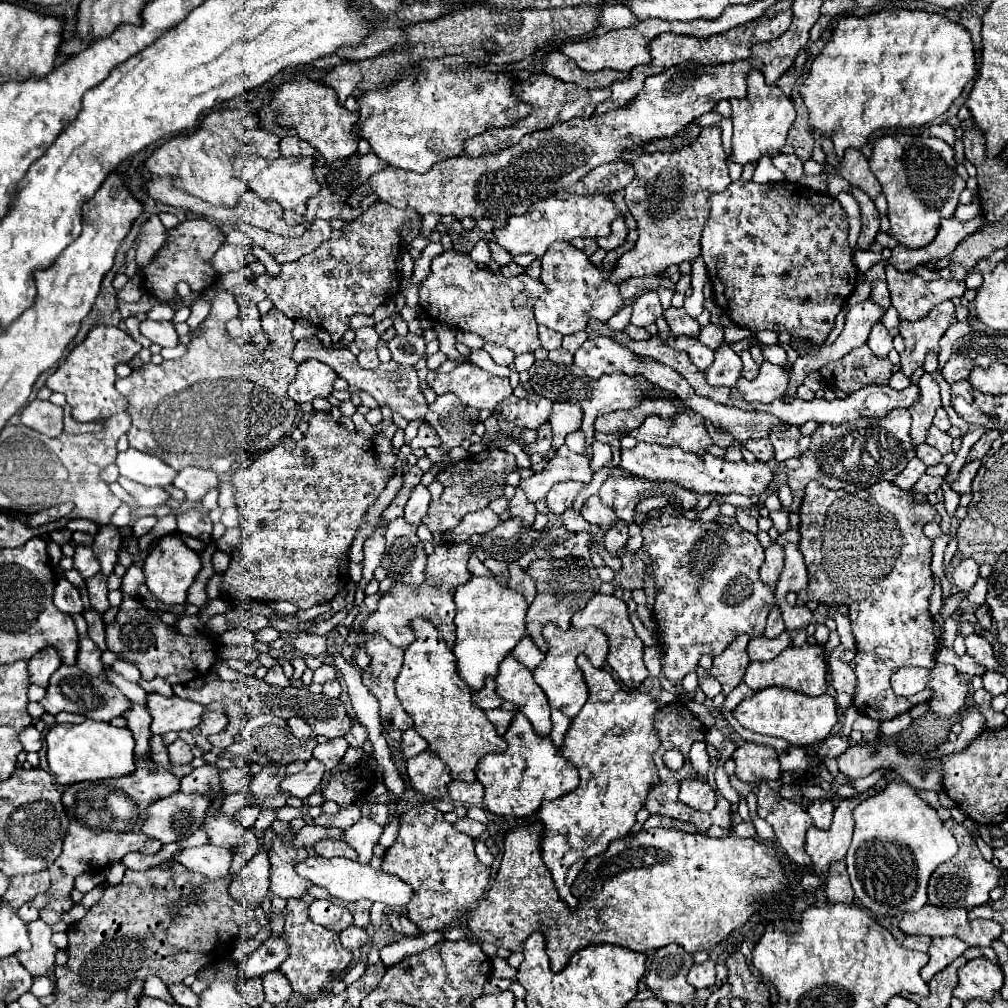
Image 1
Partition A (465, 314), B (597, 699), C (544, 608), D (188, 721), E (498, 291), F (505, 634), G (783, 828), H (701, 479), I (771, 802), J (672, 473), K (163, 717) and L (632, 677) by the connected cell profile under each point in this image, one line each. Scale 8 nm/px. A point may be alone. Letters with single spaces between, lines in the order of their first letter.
A E
B
C
D K
F
G I
H J
L

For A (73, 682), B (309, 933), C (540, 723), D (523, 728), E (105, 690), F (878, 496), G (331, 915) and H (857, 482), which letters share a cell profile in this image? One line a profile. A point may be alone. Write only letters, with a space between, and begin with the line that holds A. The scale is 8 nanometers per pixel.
A E
B
C
D
F
G
H

